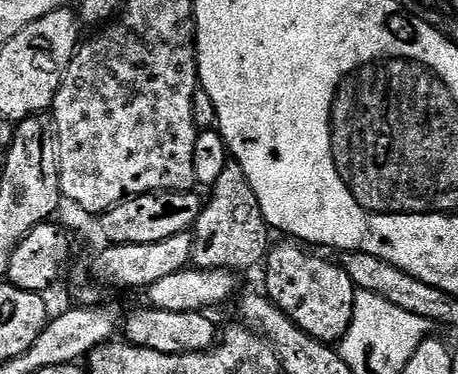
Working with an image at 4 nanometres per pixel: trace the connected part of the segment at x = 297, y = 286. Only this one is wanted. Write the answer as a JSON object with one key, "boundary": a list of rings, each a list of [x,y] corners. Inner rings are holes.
{"boundary":[[[276,243],[266,253],[265,295],[269,296],[278,309],[288,317],[304,334],[316,338],[322,344],[331,346],[341,341],[343,334],[352,322],[355,286],[352,278],[342,269],[341,263],[325,260],[322,256],[313,256],[301,243]]]}

